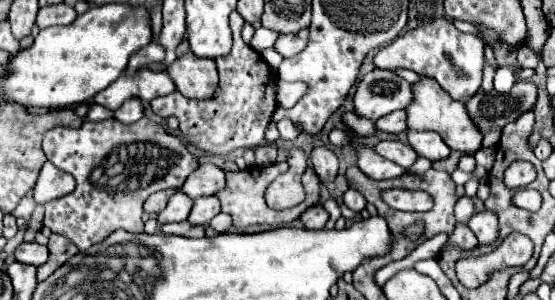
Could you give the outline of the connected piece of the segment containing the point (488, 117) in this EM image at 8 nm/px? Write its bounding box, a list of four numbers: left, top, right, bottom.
[465,83,537,147]

